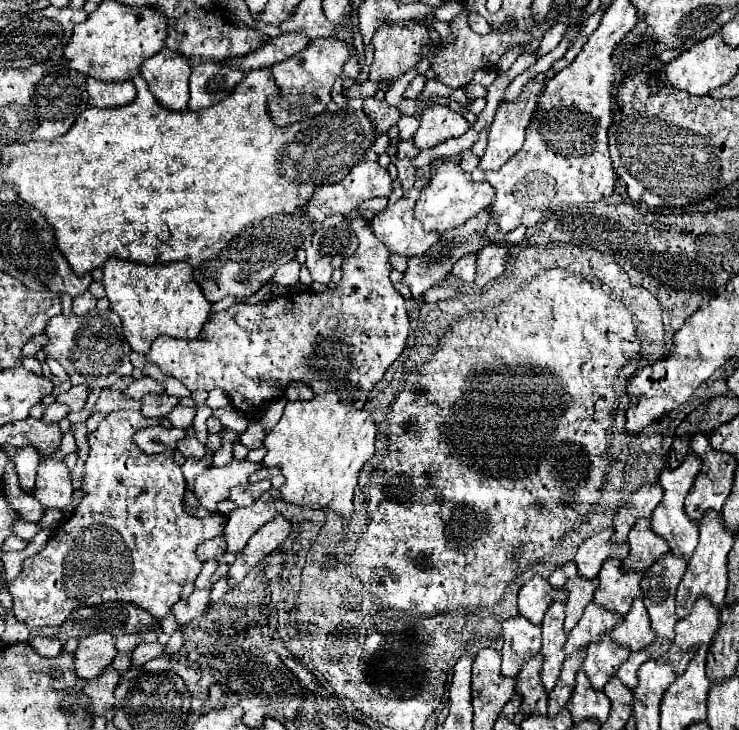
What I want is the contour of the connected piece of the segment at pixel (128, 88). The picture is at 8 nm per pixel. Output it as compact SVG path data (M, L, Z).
M88 78L86 90L90 94L90 104L98 106L98 108L124 106L136 98L136 88L134 88L132 80L102 82L96 78Z

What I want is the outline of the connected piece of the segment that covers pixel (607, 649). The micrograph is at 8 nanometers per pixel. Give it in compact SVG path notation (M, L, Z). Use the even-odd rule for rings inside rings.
M604 634L598 642L592 642L586 648L586 658L582 662L582 670L590 678L592 686L602 690L606 682L616 674L618 666L628 658L630 648L616 644L608 634Z

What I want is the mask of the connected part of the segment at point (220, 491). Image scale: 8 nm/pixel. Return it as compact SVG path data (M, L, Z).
M232 460L222 468L208 468L202 476L196 478L194 494L206 510L216 510L216 504L228 498L228 490L236 484L248 482L248 476L260 470L262 464L250 460Z

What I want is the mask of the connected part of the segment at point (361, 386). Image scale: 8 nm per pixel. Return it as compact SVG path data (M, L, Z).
M356 218L356 220L352 220L352 228L356 228L356 234L358 234L358 250L356 250L350 258L346 258L346 262L344 262L344 276L342 276L342 282L340 282L336 288L332 288L332 290L328 290L328 292L318 292L318 294L316 294L316 292L310 292L310 290L304 290L304 292L296 292L296 290L294 290L294 292L280 294L280 296L276 296L276 298L272 298L272 300L268 300L268 302L260 302L260 304L236 304L236 306L232 306L232 308L228 308L228 310L224 310L224 312L214 312L214 314L210 314L208 322L204 324L204 328L202 328L202 332L200 332L202 338L178 340L178 338L170 338L170 336L160 336L160 338L152 344L150 352L146 354L146 360L148 360L150 364L158 366L164 374L174 376L176 380L180 380L190 392L194 392L194 390L224 388L226 394L230 396L234 408L238 408L238 410L242 410L242 412L246 412L246 414L258 412L260 408L264 408L266 402L272 402L274 398L278 398L278 396L282 394L282 390L286 390L286 386L288 386L292 380L302 380L302 382L310 384L312 390L314 390L314 394L322 394L322 392L326 392L326 390L334 390L334 388L338 388L338 384L352 386L352 388L356 388L356 394L352 396L354 402L366 400L366 396L368 396L368 392L374 388L374 384L376 384L378 380L382 380L386 368L388 368L388 366L400 356L400 352L404 350L410 326L408 326L408 314L406 314L404 298L400 296L400 292L398 292L398 290L392 286L392 282L390 282L390 272L392 272L390 252L386 250L386 246L384 246L382 242L378 242L378 238L374 236L374 232L372 232L368 220Z

